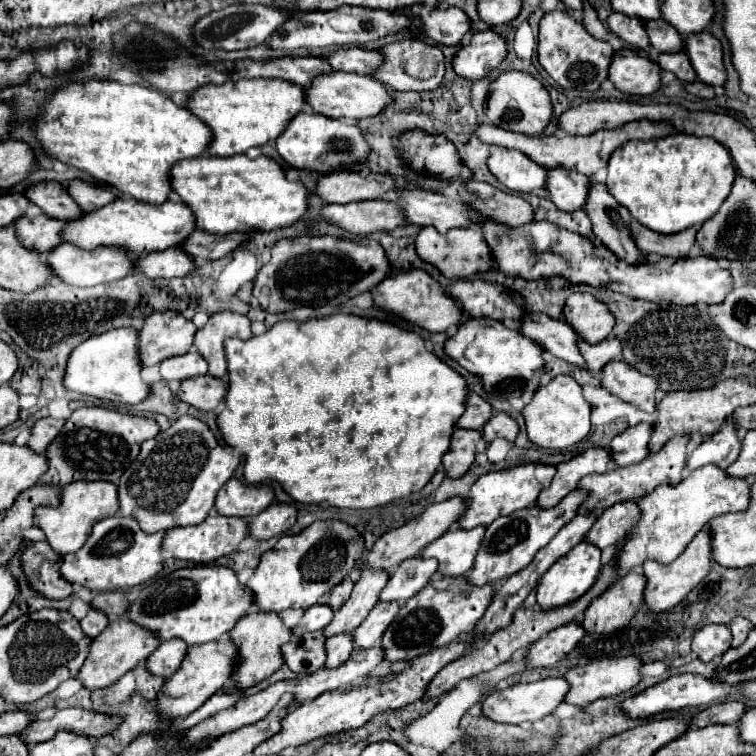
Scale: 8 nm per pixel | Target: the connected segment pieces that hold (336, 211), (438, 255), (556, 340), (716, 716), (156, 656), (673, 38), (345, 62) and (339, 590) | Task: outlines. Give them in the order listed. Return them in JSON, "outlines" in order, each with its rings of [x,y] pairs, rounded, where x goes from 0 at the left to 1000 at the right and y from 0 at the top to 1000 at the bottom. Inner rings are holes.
{"outlines":[[[[504,263],[467,266],[459,271],[430,271],[425,284],[433,295],[440,295],[470,311],[485,311],[507,303],[517,306],[528,298],[538,298],[525,271]]],[[[560,300],[549,316],[552,337],[578,353],[594,369],[615,369],[626,361],[636,361],[647,356],[647,327],[639,316],[634,300],[602,300],[594,308],[581,308],[575,300]]],[[[700,414],[689,425],[689,438],[705,451],[713,451],[729,470],[753,478],[766,488],[776,488],[776,480],[763,459],[766,440],[753,427],[742,422],[729,422],[724,417]]],[[[980,927],[946,930],[946,933],[938,933],[935,938],[927,938],[922,946],[911,948],[911,954],[914,954],[914,962],[935,962],[943,956],[972,959],[983,946],[983,940],[985,940],[985,933]]],[[[216,848],[200,869],[194,869],[194,888],[210,896],[226,896],[239,882],[247,864],[245,848]]],[[[877,25],[856,28],[853,41],[856,41],[861,62],[872,70],[893,70],[903,65],[903,49],[896,44],[893,36],[888,36]]],[[[459,62],[446,65],[433,73],[433,83],[443,94],[467,94],[467,97],[488,97],[504,86],[504,73],[499,67],[488,67],[480,62]]],[[[456,766],[454,774],[446,774],[446,776],[438,782],[438,787],[433,790],[430,798],[438,800],[440,808],[446,808],[446,806],[451,806],[451,803],[459,798],[459,792],[464,790],[464,782],[467,782],[467,769],[464,769],[464,766]]]]}

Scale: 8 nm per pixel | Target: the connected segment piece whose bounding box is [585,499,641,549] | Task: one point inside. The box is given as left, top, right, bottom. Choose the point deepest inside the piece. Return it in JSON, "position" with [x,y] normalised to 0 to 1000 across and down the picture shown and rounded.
{"position":[813,692]}

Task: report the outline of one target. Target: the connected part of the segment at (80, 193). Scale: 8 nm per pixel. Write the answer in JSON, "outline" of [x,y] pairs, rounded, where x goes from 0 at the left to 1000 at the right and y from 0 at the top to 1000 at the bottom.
{"outline":[[[91,239],[89,242],[89,255],[94,258],[94,263],[107,271],[110,279],[120,279],[120,276],[128,276],[128,274],[136,274],[142,269],[147,269],[152,263],[152,258],[142,250],[134,250],[123,242],[115,242],[115,239]]]}

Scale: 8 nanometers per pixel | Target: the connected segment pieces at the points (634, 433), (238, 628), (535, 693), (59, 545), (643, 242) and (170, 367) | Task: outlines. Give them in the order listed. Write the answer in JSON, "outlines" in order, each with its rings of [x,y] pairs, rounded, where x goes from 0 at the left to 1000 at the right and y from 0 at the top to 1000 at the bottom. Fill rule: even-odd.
{"outlines":[[[[845,560],[840,565],[829,565],[824,573],[819,573],[806,594],[819,618],[837,615],[851,610],[858,602],[858,581],[864,575],[861,560]]],[[[335,806],[332,811],[327,811],[324,816],[316,819],[316,827],[311,827],[311,832],[306,832],[303,843],[316,856],[316,869],[319,869],[308,896],[313,898],[316,909],[327,911],[327,909],[335,909],[343,901],[353,898],[356,893],[361,893],[366,885],[372,885],[372,880],[377,877],[372,853],[377,853],[388,843],[388,832],[377,829],[374,819],[366,811]]],[[[739,896],[737,898],[716,898],[708,903],[684,903],[679,909],[647,917],[636,927],[636,943],[655,956],[679,956],[679,959],[689,959],[694,954],[705,956],[710,951],[724,948],[745,927],[747,917],[750,917],[750,901],[745,901],[745,896],[742,898]]],[[[97,636],[83,644],[83,663],[78,673],[73,671],[52,671],[49,673],[49,694],[60,702],[62,716],[75,731],[99,731],[107,726],[120,708],[120,700],[128,689],[149,684],[157,679],[157,655],[155,642],[147,636]]],[[[835,290],[832,306],[835,306],[835,313],[837,313],[843,329],[848,335],[858,335],[858,337],[903,340],[919,324],[919,303],[917,300],[914,303],[903,303],[901,308],[874,311],[874,308],[866,308],[866,306],[845,298],[845,292]]],[[[253,462],[247,470],[218,475],[213,480],[213,499],[218,504],[242,504],[242,501],[250,501],[250,499],[274,496],[274,493],[276,493],[276,483],[263,470],[261,462]]]]}

